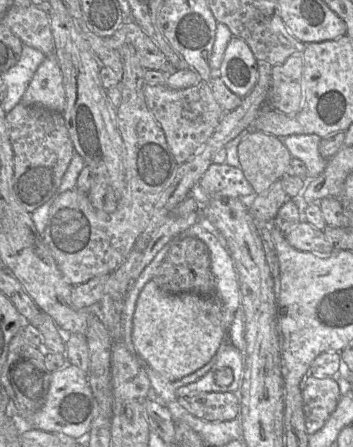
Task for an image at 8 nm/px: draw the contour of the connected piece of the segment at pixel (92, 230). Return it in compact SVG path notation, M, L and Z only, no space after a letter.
M124 44L119 54L123 75L119 84L121 103L116 115L125 147L123 194L116 209L107 213L94 208L86 193L76 188L67 190L52 204L42 234L58 269L73 287L97 276L110 275L127 259L138 237L148 226L155 204L172 183L178 167L163 129L146 104L143 92L146 70L135 48Z

